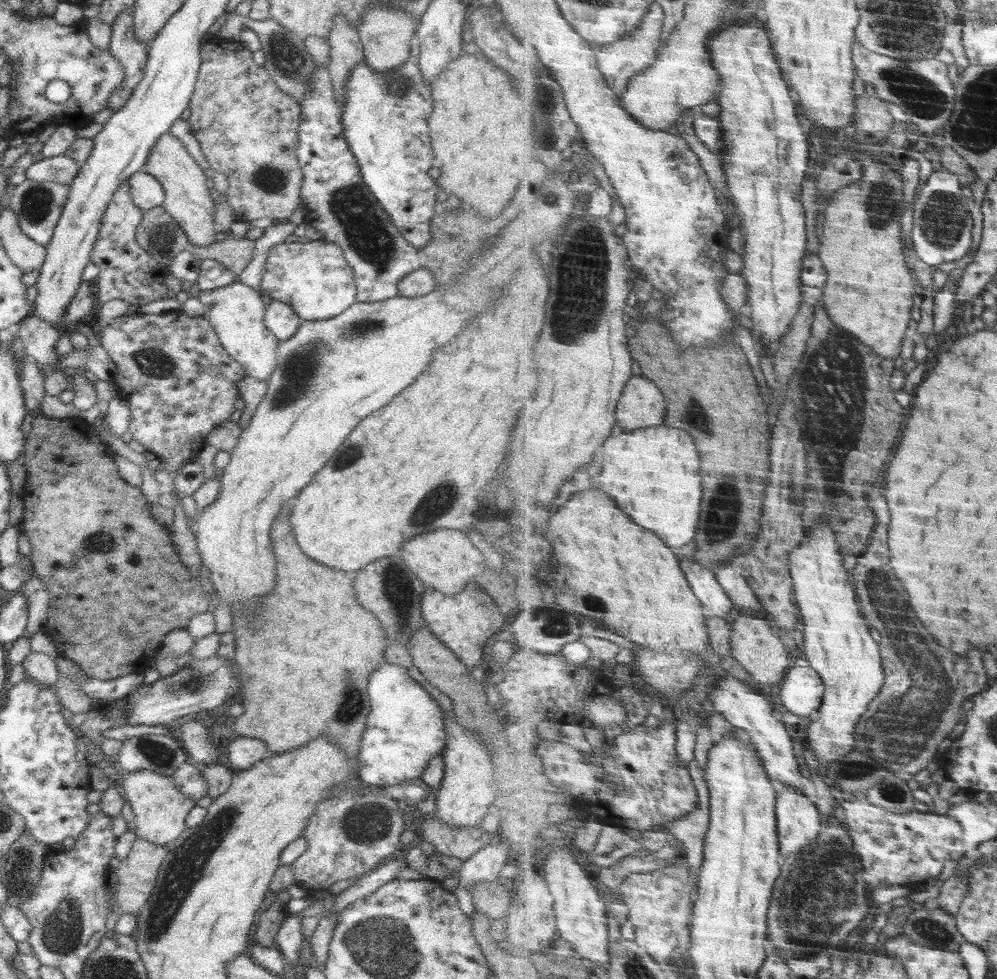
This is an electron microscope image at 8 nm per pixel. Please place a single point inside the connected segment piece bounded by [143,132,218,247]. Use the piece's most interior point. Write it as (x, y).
(187, 200)

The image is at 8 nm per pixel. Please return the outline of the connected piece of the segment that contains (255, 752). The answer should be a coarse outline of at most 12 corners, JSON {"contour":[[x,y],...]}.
{"contour":[[236,736],[227,751],[232,770],[248,770],[272,754],[259,738]]}

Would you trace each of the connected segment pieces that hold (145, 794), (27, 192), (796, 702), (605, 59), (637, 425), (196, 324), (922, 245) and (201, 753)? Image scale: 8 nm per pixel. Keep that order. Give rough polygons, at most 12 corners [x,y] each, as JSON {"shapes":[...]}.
{"shapes":[[[151,770],[121,772],[137,836],[162,846],[195,802]],[[28,178],[5,206],[22,232],[45,247],[67,201],[68,184]],[[812,665],[792,666],[781,700],[792,716],[823,706],[827,684]],[[667,12],[602,48],[600,70],[618,95],[658,61]],[[634,375],[617,424],[626,430],[665,424],[668,400],[652,379]],[[116,317],[101,346],[128,432],[171,474],[246,375],[208,319]],[[951,170],[914,205],[912,240],[928,265],[974,244],[973,199]],[[191,720],[177,729],[186,754],[207,766],[220,755],[206,723]]]}

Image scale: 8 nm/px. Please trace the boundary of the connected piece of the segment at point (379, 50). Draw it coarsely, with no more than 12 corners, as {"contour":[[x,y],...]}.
{"contour":[[371,4],[357,24],[365,63],[383,73],[412,60],[418,20]]}

